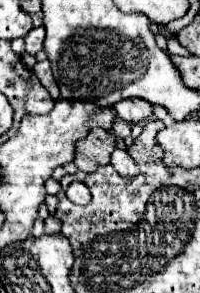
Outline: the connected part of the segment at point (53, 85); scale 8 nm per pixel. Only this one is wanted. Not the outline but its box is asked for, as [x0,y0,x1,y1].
[33,60,59,100]

